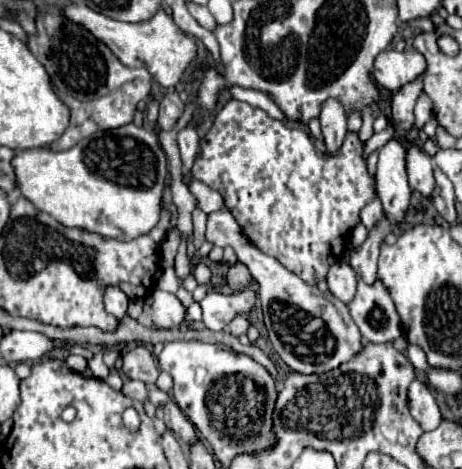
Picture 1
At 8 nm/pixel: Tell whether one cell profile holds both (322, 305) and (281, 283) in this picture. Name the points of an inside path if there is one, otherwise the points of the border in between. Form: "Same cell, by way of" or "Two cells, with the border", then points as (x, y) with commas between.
Same cell, by way of (303, 296)

